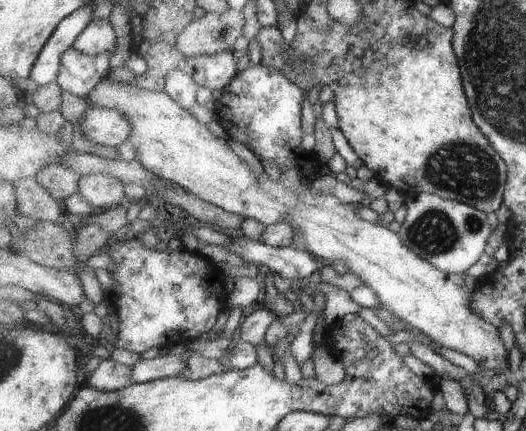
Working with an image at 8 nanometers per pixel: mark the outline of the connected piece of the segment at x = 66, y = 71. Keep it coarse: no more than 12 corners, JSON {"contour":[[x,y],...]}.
{"contour":[[74,46],[60,58],[57,83],[80,98],[107,78],[110,52]]}

